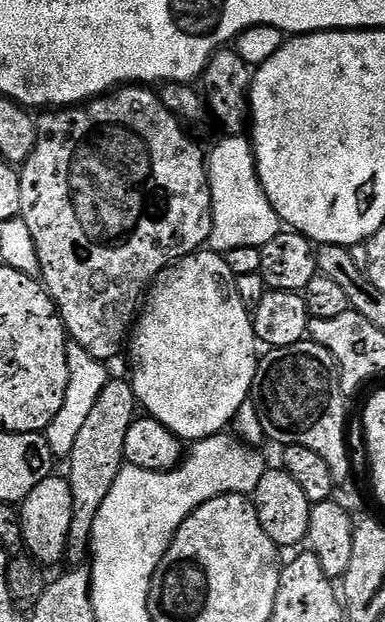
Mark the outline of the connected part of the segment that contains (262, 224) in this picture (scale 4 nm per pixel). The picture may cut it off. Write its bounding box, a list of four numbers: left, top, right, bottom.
[207,136,282,254]

